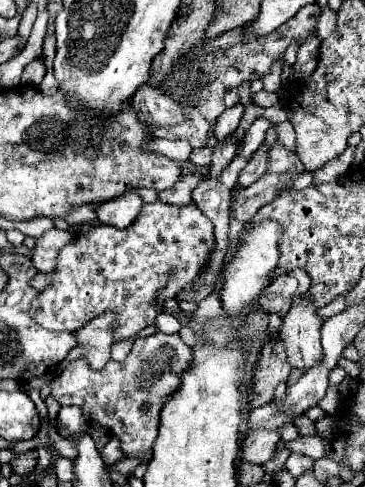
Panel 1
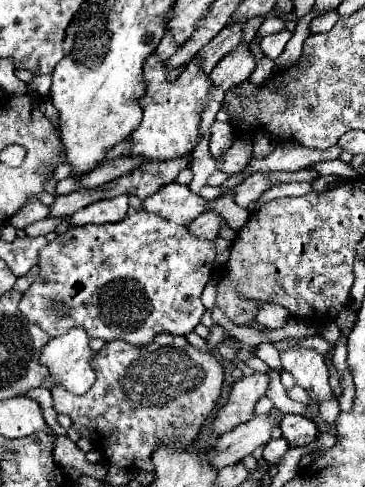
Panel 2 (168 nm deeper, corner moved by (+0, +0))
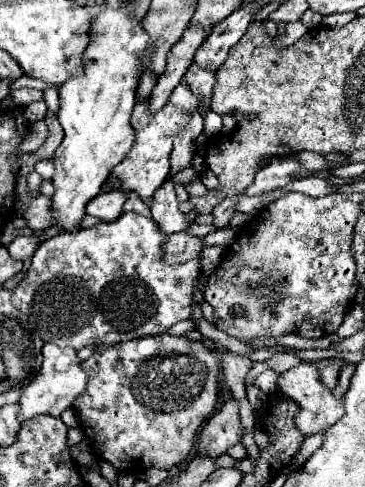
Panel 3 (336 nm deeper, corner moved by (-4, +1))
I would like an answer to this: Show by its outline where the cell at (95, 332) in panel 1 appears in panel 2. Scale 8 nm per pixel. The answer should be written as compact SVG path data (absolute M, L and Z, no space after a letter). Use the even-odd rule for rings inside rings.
M79 327L63 337L49 339L47 347L41 351L41 363L49 369L55 385L63 385L73 395L87 393L95 383L91 357L93 351L89 349L89 337Z

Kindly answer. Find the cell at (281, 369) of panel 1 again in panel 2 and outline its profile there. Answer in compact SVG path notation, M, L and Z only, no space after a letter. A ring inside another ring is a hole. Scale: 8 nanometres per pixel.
M255 373L251 377L241 377L235 381L229 401L225 407L219 409L217 419L211 425L211 431L215 435L223 435L231 429L235 429L239 423L245 423L253 417L253 407L261 395L265 395L269 385L269 375Z

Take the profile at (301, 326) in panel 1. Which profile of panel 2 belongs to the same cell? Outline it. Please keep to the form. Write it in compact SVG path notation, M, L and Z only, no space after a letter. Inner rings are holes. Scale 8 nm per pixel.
M287 349L281 353L281 363L283 369L293 375L295 383L303 387L313 401L321 403L333 399L331 387L327 383L329 371L321 353L309 349Z

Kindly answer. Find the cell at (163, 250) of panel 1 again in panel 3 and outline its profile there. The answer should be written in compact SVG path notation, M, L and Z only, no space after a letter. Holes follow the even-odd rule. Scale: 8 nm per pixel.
M125 212L121 214L115 222L99 222L97 226L91 226L91 228L81 228L77 232L61 232L49 240L45 240L37 252L33 254L31 258L31 266L29 270L25 272L25 278L21 280L21 284L17 286L15 294L13 294L13 304L23 312L27 314L31 326L37 330L37 334L43 338L43 342L55 342L57 346L75 346L75 350L81 350L85 346L101 346L101 344L119 344L119 342L125 342L125 340L137 340L137 338L143 338L143 336L157 336L157 334L163 334L167 332L173 324L177 324L179 320L187 320L191 318L191 304L193 304L193 290L195 290L195 282L199 280L201 276L201 260L199 258L193 258L193 260L187 260L185 264L165 264L163 256L163 246L167 242L167 234L163 234L157 226L157 222L153 222L153 218L147 218L147 216L141 216L137 212Z

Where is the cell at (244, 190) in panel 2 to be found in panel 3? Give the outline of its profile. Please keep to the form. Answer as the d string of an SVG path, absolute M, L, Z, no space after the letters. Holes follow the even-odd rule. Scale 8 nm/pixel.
M235 194L235 196L227 196L221 204L217 204L215 208L213 208L213 218L215 218L215 226L217 228L225 228L225 226L229 226L229 218L235 214L235 204L237 204L237 200L241 198L243 194Z

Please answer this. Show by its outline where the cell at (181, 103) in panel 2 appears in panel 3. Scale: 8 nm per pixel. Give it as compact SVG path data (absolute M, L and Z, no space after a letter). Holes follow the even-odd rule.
M181 82L173 90L167 104L155 114L149 112L149 100L135 104L133 118L131 118L131 122L137 128L135 130L135 146L111 170L111 176L119 180L119 184L125 192L137 192L145 204L151 202L151 194L167 180L167 166L169 166L169 154L171 154L171 148L173 148L173 140L187 126L187 122L191 120L191 116L197 108L199 108L199 100L195 98L195 94L187 86L187 82Z

